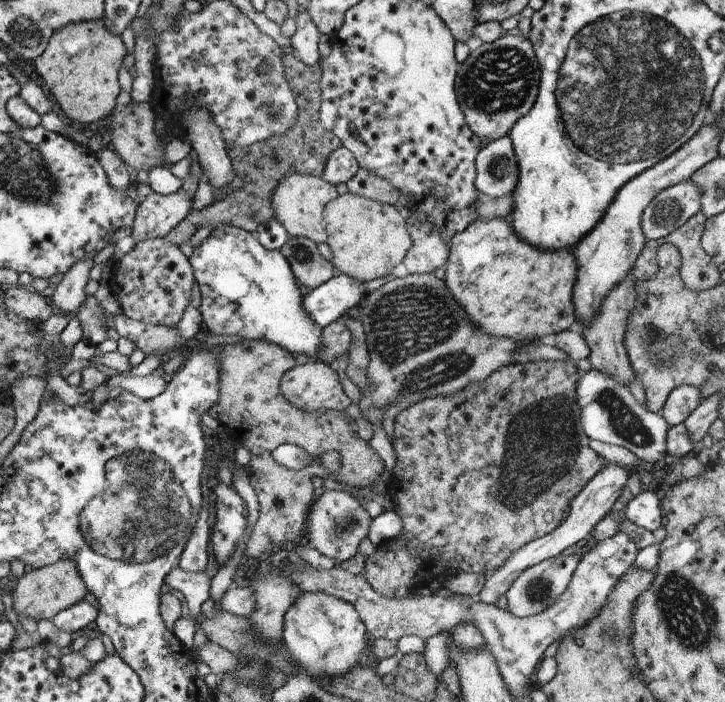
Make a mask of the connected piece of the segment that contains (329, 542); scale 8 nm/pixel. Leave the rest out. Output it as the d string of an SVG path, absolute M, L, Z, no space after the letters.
M326 490L314 500L308 510L308 538L305 542L324 554L334 558L338 563L354 558L358 553L361 541L368 538L368 533L373 521L370 513L365 510L361 501L347 491Z

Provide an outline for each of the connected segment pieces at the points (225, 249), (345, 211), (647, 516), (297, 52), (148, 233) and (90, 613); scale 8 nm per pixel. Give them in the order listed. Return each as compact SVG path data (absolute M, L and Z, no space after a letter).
M223 224L214 228L207 241L194 248L189 261L201 288L200 314L205 331L239 336L246 340L266 341L288 350L295 357L304 354L310 359L318 358L316 354L320 354L320 346L324 346L322 326L318 326L310 318L308 310L304 310L301 284L280 249L268 250L258 241L256 233Z
M348 192L328 201L323 215L333 266L358 282L369 282L392 274L412 248L406 213L389 204Z
M657 486L650 490L642 491L636 498L632 498L624 506L624 517L638 526L650 530L655 534L661 534L664 526L663 510L660 503L660 492Z
M306 10L295 16L296 32L291 36L294 55L307 65L313 65L320 60L318 52L318 28Z
M182 189L167 195L153 192L139 202L135 221L128 232L136 243L166 237L172 227L190 214L192 198L192 194L182 192Z
M83 600L74 606L63 610L62 613L52 617L52 624L59 632L68 632L75 636L74 632L83 631L93 627L95 620L98 618L99 609Z

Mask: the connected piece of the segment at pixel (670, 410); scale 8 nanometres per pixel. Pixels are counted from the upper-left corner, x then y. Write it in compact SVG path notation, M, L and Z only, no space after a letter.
M690 385L678 386L668 395L661 415L666 419L669 427L683 423L697 406L700 406L702 392Z

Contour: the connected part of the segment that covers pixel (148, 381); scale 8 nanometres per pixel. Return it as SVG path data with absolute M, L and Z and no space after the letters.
M153 372L146 376L120 376L108 378L108 390L121 386L124 391L132 392L142 399L152 399L164 392L167 386L164 374Z

